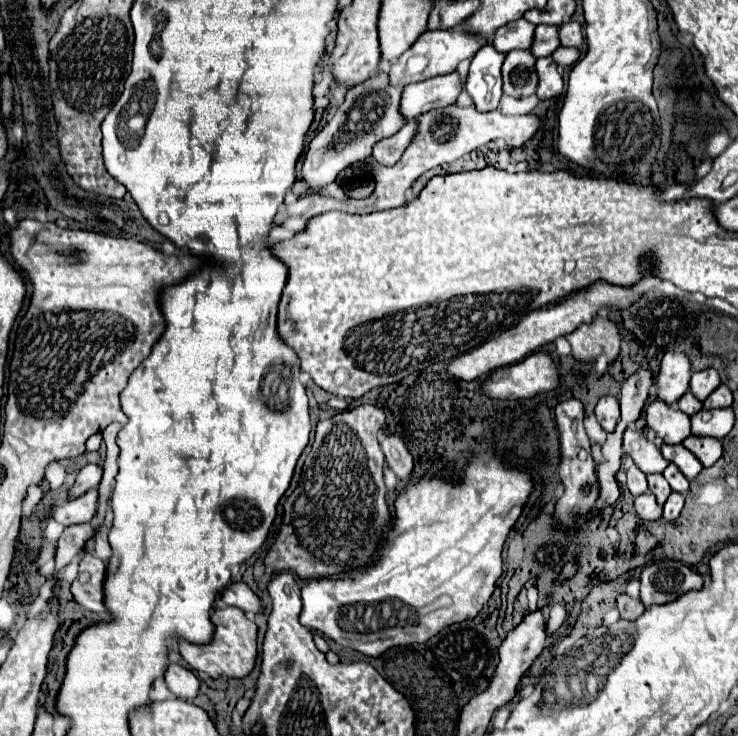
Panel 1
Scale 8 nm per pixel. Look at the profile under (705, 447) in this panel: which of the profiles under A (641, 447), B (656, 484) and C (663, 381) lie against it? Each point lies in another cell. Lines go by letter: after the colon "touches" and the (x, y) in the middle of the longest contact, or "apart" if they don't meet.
A: apart
B: apart
C: apart

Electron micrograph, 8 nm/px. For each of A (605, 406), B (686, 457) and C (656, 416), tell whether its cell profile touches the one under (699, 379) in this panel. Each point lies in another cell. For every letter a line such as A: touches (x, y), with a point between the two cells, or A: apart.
A: apart
B: apart
C: apart

